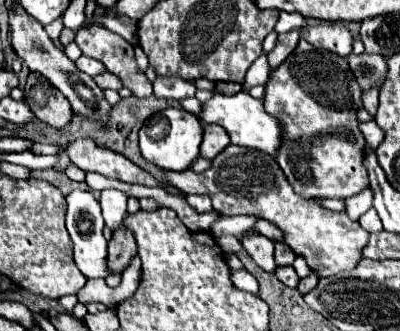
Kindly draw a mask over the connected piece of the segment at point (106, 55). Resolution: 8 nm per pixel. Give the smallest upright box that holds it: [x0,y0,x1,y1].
[75,25,153,99]

